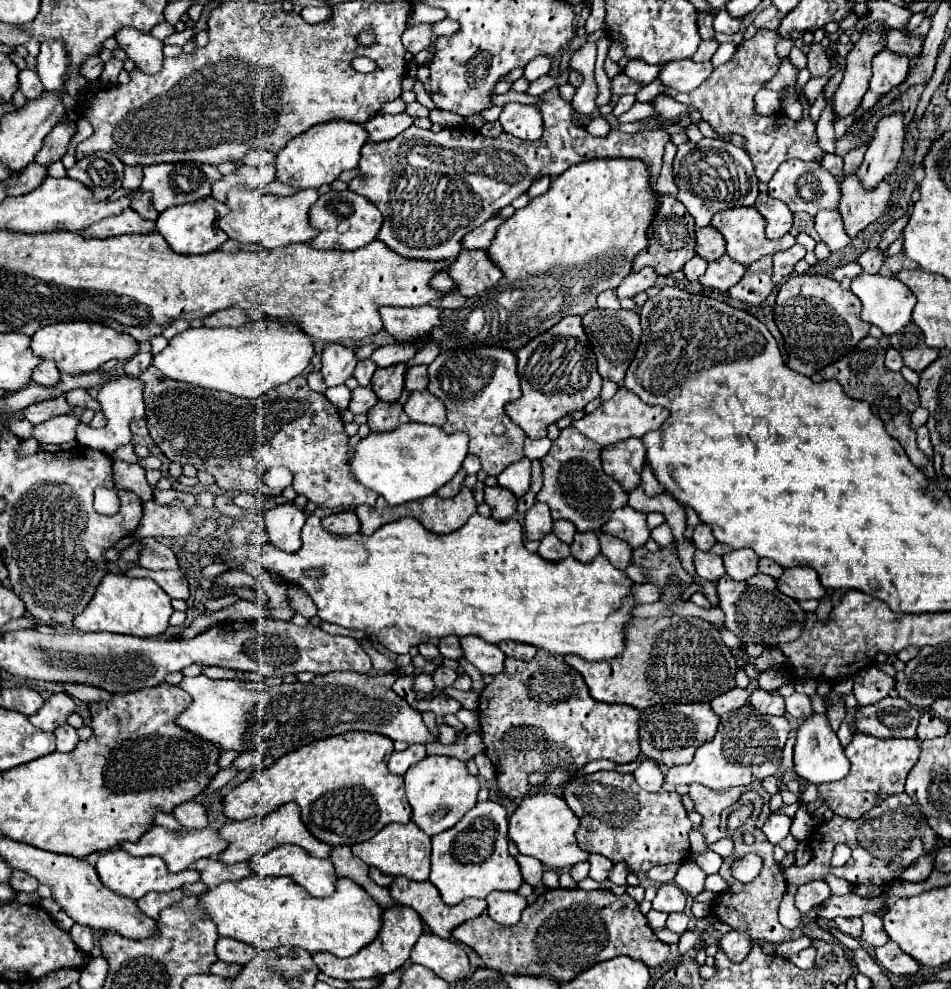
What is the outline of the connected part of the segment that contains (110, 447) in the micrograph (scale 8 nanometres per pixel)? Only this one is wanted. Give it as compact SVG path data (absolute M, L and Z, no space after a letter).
M123 374L115 380L109 380L107 384L101 386L99 394L97 394L97 400L101 402L101 408L103 408L103 414L107 416L107 426L105 428L90 428L87 425L80 424L77 427L77 442L81 446L87 448L95 448L95 450L101 450L101 452L107 452L111 454L117 446L123 446L123 444L129 444L131 442L131 436L133 432L129 430L129 422L133 418L143 418L145 416L145 404L143 404L143 382L135 376L129 376L129 374Z

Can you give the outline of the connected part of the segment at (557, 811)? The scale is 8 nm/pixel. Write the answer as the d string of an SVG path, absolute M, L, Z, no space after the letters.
M533 790L523 798L519 808L509 818L509 838L517 846L519 854L533 856L541 860L549 868L571 868L577 862L583 862L589 858L589 854L581 848L577 848L575 832L579 828L577 816L569 812L565 800L561 796L555 796L549 790Z

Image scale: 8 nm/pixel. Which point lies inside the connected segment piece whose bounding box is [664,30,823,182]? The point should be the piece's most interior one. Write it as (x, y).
(725, 100)

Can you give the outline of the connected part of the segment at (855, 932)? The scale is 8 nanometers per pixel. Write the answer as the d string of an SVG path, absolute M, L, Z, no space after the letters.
M837 918L835 924L843 934L849 934L853 938L861 936L861 918Z

